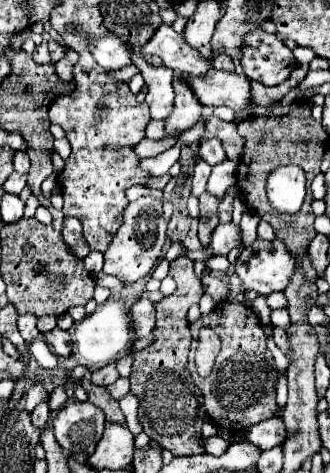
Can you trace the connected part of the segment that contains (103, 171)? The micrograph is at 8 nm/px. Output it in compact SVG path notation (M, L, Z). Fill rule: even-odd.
M65 35L65 45L79 53L79 61L73 67L73 79L77 83L75 93L57 97L49 105L49 121L65 129L71 143L71 155L65 161L57 181L65 199L63 213L77 217L83 225L85 240L93 251L105 251L121 225L121 213L127 207L125 189L131 185L145 185L163 189L169 183L169 175L153 177L137 167L137 155L131 151L135 143L145 137L145 125L149 123L147 103L139 103L129 91L129 85L107 77L105 69L97 65L87 49L87 41L81 37Z

